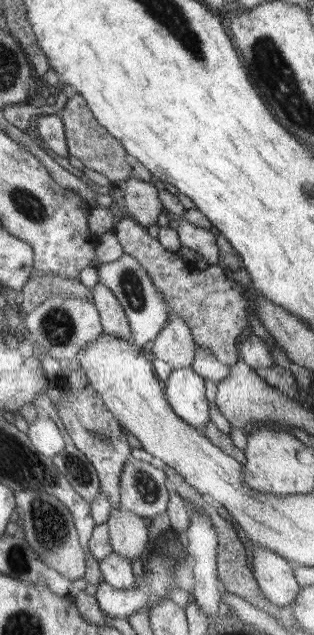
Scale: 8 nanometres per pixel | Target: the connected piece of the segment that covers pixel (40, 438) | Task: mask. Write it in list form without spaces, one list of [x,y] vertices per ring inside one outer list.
[[[45,416],[36,417],[29,423],[26,435],[40,455],[52,459],[63,450],[62,428]]]

